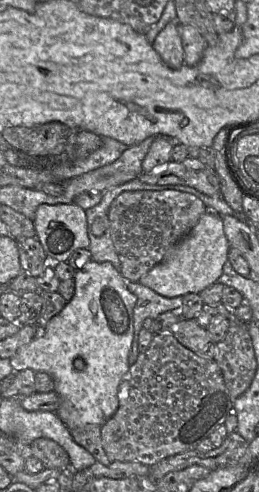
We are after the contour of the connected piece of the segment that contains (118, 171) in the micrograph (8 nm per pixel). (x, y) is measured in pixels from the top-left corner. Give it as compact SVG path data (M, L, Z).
M152 135L136 145L128 146L116 161L63 182L62 204L73 203L74 197L82 192L104 192L136 179L143 173L142 162L157 137L168 138L173 145L181 144L181 141L174 137Z

